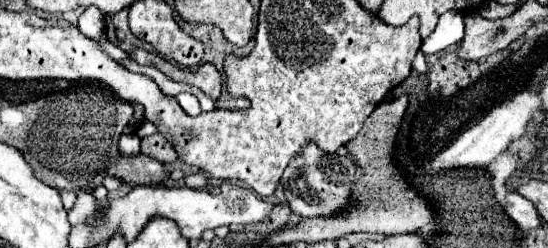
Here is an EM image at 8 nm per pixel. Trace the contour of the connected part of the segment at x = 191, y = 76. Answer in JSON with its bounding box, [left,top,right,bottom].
[130,49,222,99]

